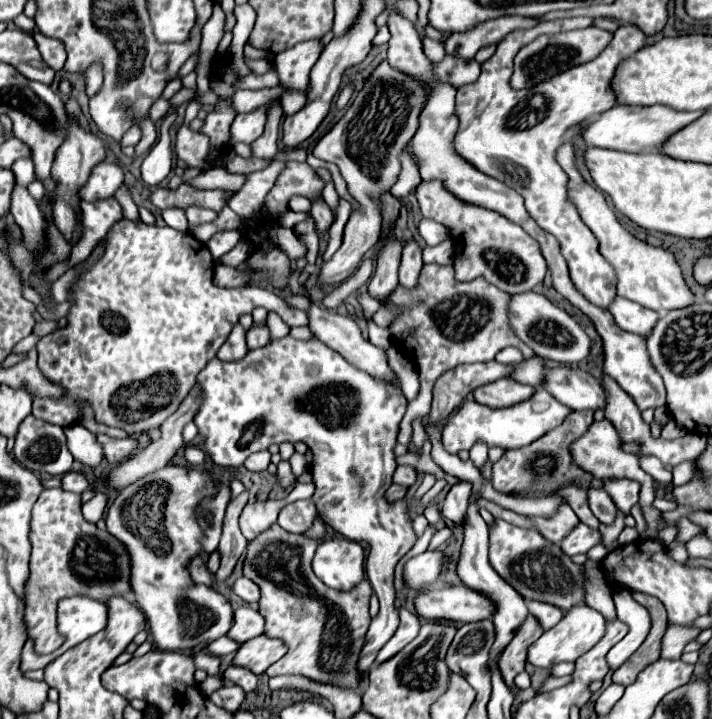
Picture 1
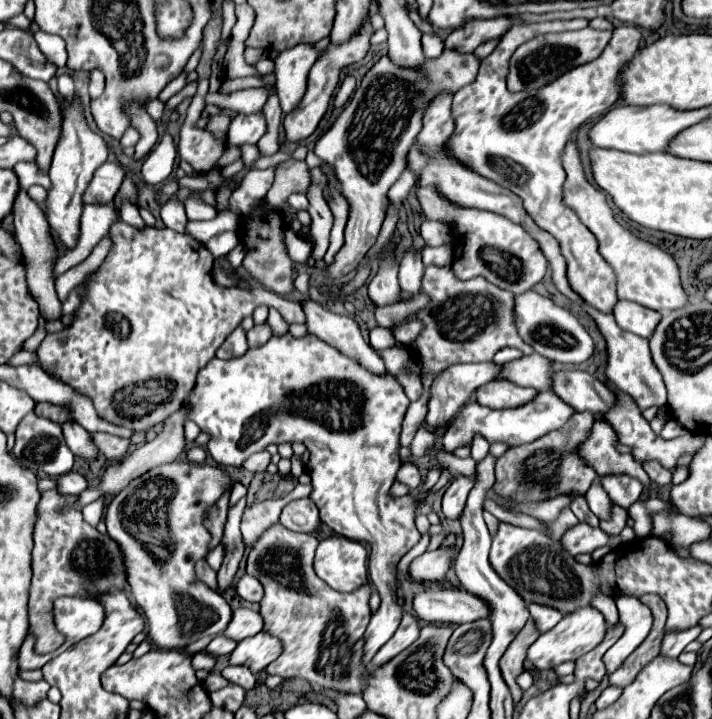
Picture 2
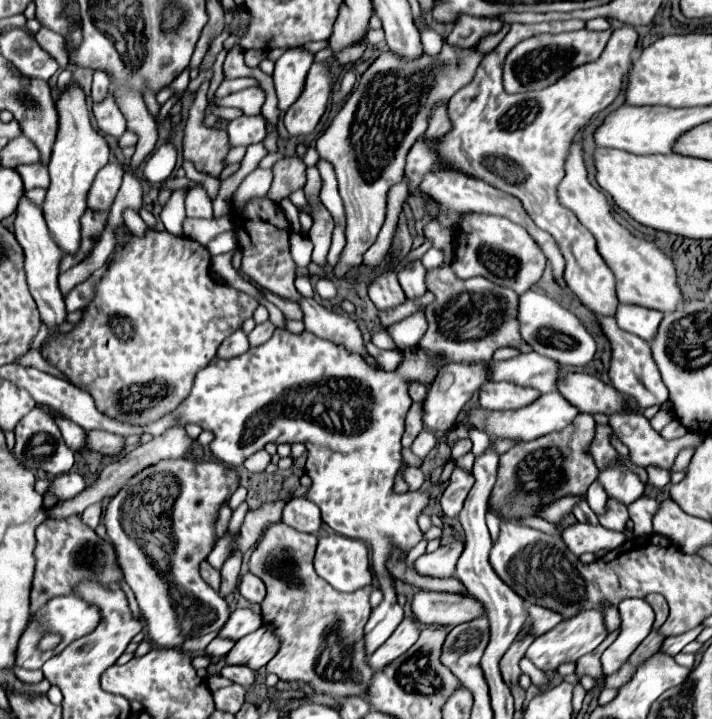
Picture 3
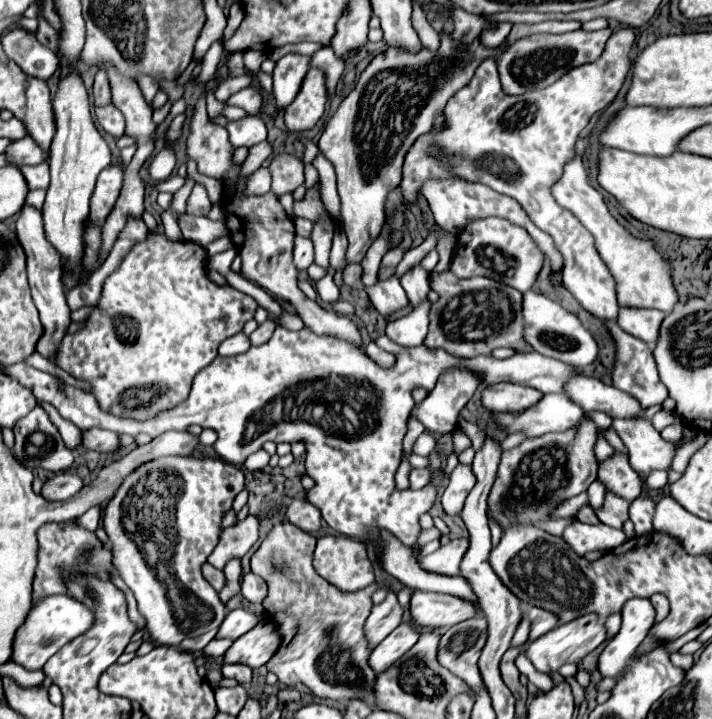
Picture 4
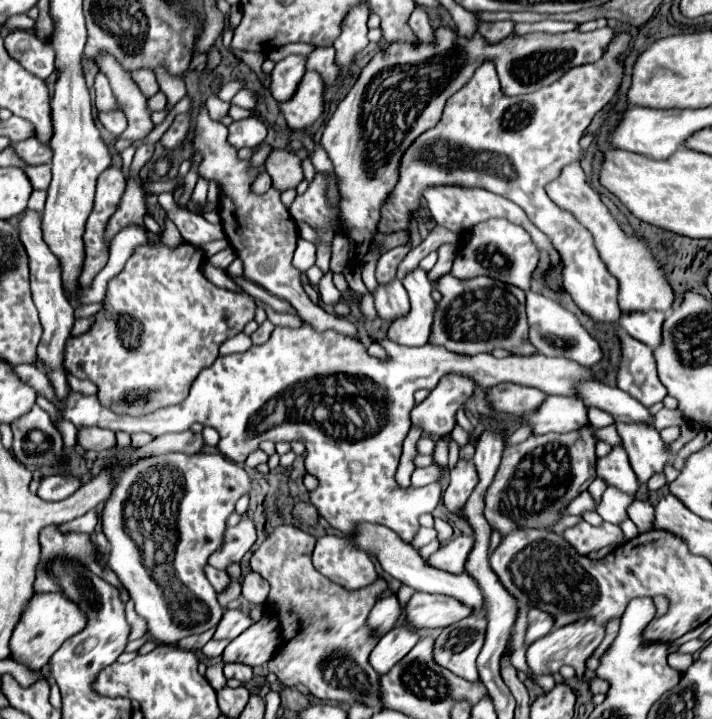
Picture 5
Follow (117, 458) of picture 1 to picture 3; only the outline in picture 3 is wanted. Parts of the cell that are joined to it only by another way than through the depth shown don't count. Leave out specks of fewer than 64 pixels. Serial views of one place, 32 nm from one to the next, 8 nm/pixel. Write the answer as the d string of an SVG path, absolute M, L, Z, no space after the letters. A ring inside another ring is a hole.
M92 430L92 432L88 432L88 446L104 456L120 456L126 442L122 436L102 432L102 430Z

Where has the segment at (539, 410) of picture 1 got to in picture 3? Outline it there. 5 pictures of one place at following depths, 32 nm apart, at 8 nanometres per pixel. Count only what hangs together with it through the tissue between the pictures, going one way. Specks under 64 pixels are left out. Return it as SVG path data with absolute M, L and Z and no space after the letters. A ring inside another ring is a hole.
M558 392L540 394L532 404L518 408L518 410L508 410L508 412L496 412L496 410L486 410L482 406L472 406L466 412L466 420L456 422L454 428L448 430L446 444L452 448L458 440L468 438L470 428L478 428L478 430L486 432L490 438L510 438L510 440L518 440L518 442L528 442L528 440L536 440L544 434L550 434L554 430L566 428L576 416L578 416L578 408L568 404Z

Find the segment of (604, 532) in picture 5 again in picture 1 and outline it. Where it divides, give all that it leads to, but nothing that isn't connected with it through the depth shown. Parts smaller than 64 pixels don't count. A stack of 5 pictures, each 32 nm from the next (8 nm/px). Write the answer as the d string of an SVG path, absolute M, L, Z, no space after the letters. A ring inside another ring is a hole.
M578 524L560 544L562 552L566 556L574 556L574 554L586 554L592 546L600 544L602 536L598 530L586 526L586 524Z

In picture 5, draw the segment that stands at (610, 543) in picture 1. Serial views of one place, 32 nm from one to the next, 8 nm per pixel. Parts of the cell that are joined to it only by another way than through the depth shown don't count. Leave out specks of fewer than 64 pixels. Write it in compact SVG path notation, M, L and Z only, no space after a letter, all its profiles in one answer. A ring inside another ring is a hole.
M606 488L604 496L602 496L602 502L598 504L596 512L600 514L600 518L604 522L610 522L610 524L616 524L620 526L622 520L626 520L626 508L632 504L632 496L626 496L622 492L618 492L616 488Z

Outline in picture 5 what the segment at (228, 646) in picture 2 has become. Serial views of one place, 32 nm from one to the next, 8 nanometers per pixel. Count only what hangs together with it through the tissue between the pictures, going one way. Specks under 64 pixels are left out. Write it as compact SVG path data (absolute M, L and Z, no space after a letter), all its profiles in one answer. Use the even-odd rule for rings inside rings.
M210 640L210 642L202 648L202 656L206 656L206 658L216 658L216 660L218 660L228 644L230 644L228 640Z

